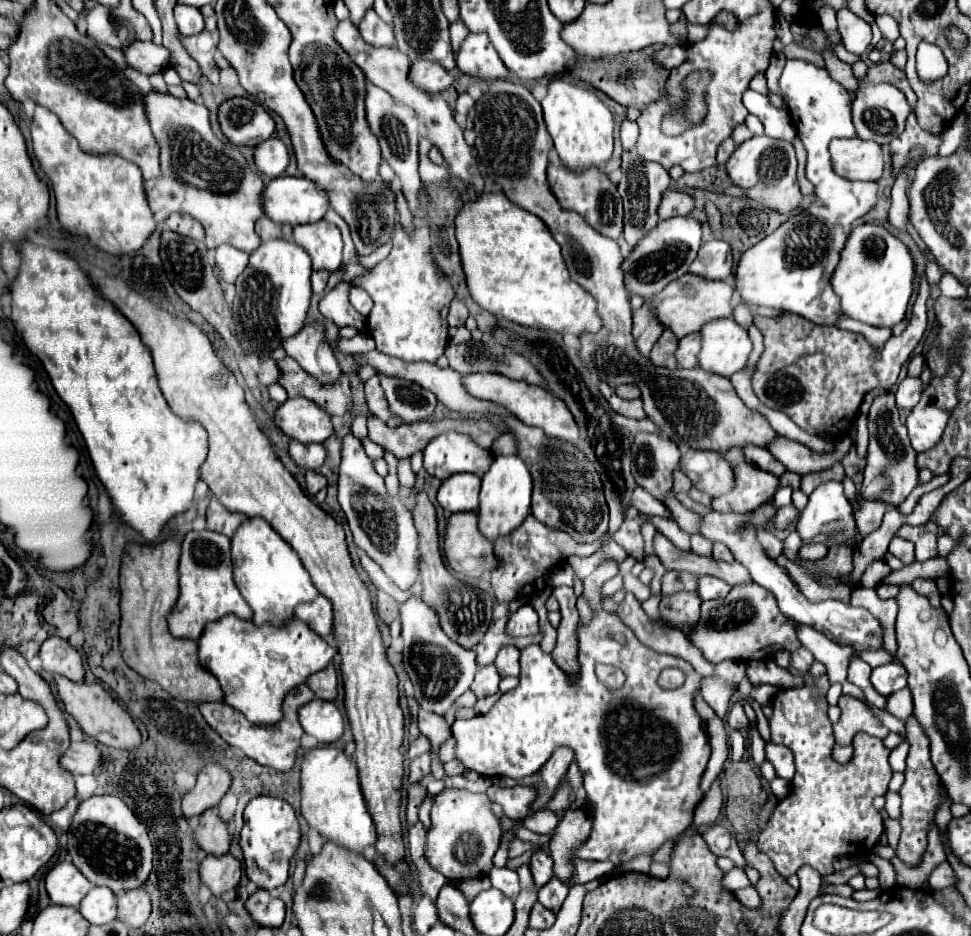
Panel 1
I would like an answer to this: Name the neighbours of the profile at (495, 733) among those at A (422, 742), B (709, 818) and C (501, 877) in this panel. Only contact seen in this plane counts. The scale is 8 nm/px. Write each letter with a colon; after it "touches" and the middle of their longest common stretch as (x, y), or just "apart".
A: apart
B: touches (695, 809)
C: apart

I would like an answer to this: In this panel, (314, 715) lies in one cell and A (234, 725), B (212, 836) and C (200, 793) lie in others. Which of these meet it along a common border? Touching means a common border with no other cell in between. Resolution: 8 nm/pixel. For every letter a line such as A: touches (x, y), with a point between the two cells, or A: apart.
A: touches (298, 717)
B: apart
C: apart

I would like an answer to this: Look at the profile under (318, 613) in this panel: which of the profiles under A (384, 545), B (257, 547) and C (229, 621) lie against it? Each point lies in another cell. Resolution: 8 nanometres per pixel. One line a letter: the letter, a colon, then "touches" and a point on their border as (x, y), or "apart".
A: apart
B: touches (303, 602)
C: touches (311, 628)

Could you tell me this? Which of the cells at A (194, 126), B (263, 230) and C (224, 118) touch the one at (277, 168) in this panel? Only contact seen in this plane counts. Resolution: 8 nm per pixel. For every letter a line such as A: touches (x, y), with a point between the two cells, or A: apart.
A: touches (257, 172)
B: apart
C: touches (262, 140)

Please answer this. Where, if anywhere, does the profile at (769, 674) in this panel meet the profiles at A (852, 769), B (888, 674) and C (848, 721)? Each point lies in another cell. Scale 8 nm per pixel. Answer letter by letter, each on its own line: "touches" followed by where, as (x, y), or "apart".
A: touches (793, 687)
B: apart
C: apart

